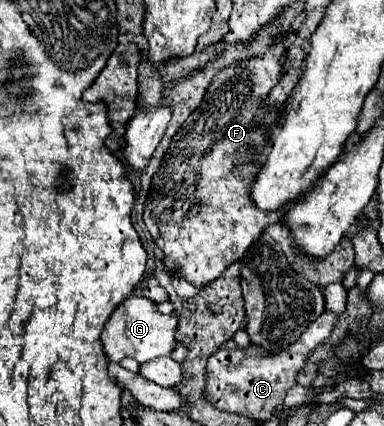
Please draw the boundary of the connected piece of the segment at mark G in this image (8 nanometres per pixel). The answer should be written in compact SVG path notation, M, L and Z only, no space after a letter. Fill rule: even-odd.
M130 297L120 303L114 315L108 319L102 331L102 345L110 361L118 363L124 357L132 357L138 363L152 361L160 355L170 355L178 341L176 341L176 313L160 313L158 305L148 297Z

